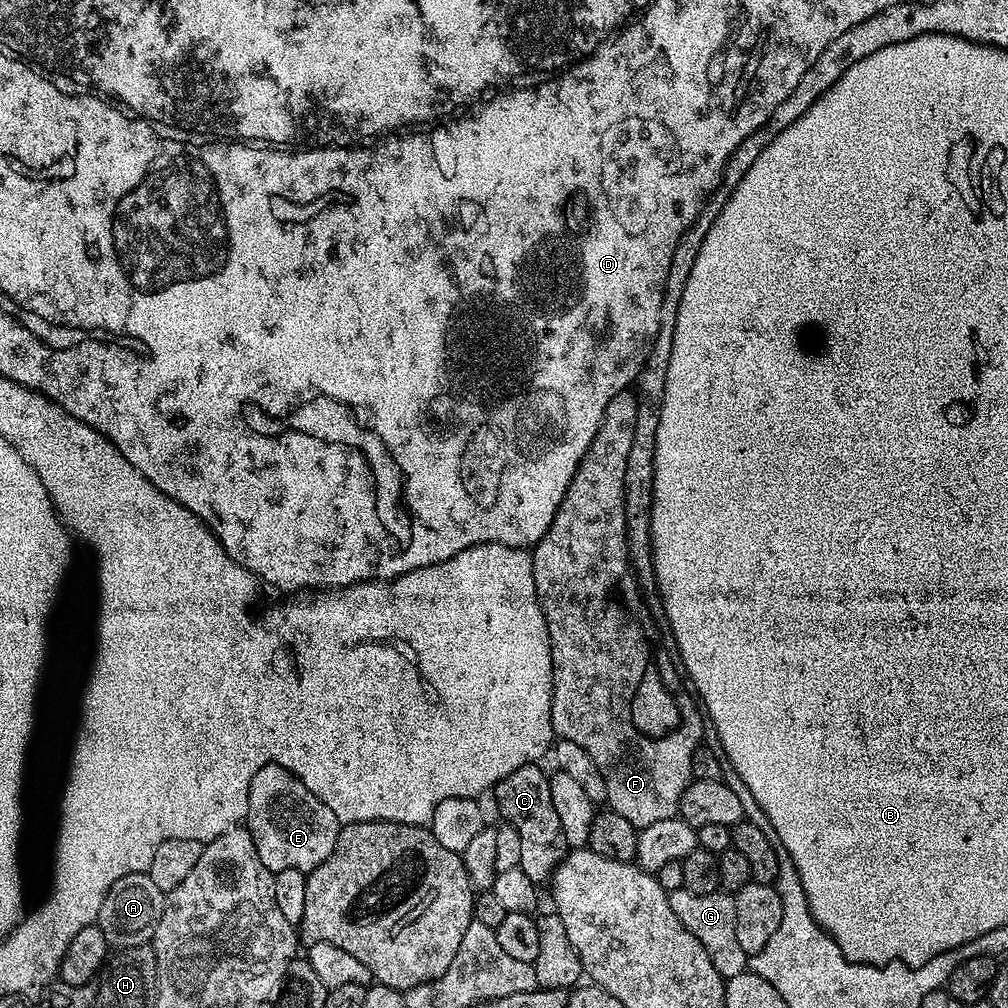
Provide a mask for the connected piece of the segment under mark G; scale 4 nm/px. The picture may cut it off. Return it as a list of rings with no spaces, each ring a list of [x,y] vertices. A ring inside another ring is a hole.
[[[684,887],[668,893],[670,910],[678,914],[678,922],[698,938],[702,950],[714,962],[714,970],[725,978],[734,974],[742,974],[749,967],[749,953],[742,950],[738,942],[738,930],[736,929],[736,919],[734,918],[734,899],[729,893],[721,890],[714,894],[694,894]]]

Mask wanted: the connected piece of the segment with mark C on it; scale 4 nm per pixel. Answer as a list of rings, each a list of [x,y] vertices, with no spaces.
[[[539,763],[524,764],[514,774],[506,774],[496,783],[494,795],[496,795],[496,808],[500,811],[500,820],[505,824],[514,826],[518,830],[518,839],[522,841],[522,862],[520,869],[524,871],[537,886],[544,886],[551,881],[556,867],[564,861],[570,849],[566,842],[566,834],[562,834],[562,822],[558,822],[558,813],[554,811],[554,802],[550,795],[549,773],[540,769]]]

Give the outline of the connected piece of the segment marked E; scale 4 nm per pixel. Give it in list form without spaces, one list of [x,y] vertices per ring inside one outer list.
[[[267,764],[257,770],[248,787],[246,827],[252,835],[254,850],[258,850],[258,858],[262,858],[262,866],[269,868],[273,874],[282,870],[298,870],[307,874],[330,858],[342,825],[338,818],[334,818],[334,810],[330,810],[326,802],[314,798],[314,794],[306,790],[304,783],[293,772],[277,764]]]

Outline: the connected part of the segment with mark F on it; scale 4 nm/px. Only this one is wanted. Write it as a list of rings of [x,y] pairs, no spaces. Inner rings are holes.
[[[629,390],[614,394],[614,398],[610,400],[610,406],[606,406],[598,434],[594,434],[594,442],[590,442],[590,450],[586,450],[586,454],[566,490],[566,498],[562,498],[562,502],[554,514],[554,522],[550,522],[546,534],[531,549],[531,553],[536,602],[540,605],[544,615],[552,647],[552,731],[559,739],[574,740],[584,747],[586,754],[590,754],[594,766],[598,766],[598,770],[606,782],[607,807],[621,815],[622,818],[626,818],[627,822],[632,823],[639,830],[650,826],[650,822],[662,822],[662,818],[670,818],[679,813],[682,794],[686,790],[686,786],[693,781],[692,759],[695,752],[702,747],[703,740],[700,739],[704,736],[706,720],[702,715],[702,708],[697,697],[690,691],[689,685],[682,679],[681,673],[679,671],[677,671],[678,673],[671,672],[673,657],[670,652],[670,657],[668,657],[667,650],[660,645],[656,624],[652,621],[651,614],[648,613],[648,604],[644,601],[643,594],[640,593],[639,582],[636,581],[637,569],[633,567],[632,559],[628,557],[626,462],[630,459],[630,445],[634,442],[634,426],[637,422],[638,401],[635,391]]]

